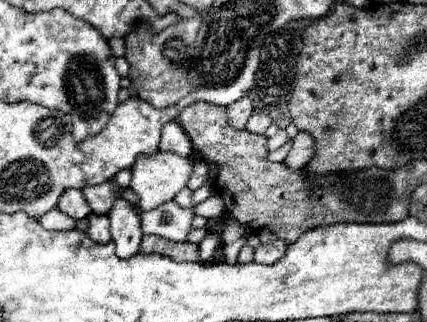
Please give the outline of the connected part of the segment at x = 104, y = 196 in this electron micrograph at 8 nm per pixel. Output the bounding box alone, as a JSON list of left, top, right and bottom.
[83,180,141,216]

